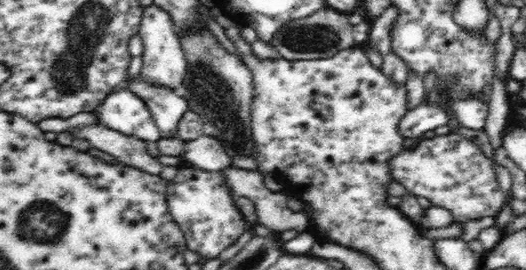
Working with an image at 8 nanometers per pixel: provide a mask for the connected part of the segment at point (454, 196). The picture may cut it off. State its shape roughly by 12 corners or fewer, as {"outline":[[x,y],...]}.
{"outline":[[449,133],[389,162],[392,179],[463,224],[505,205],[493,161]]}

